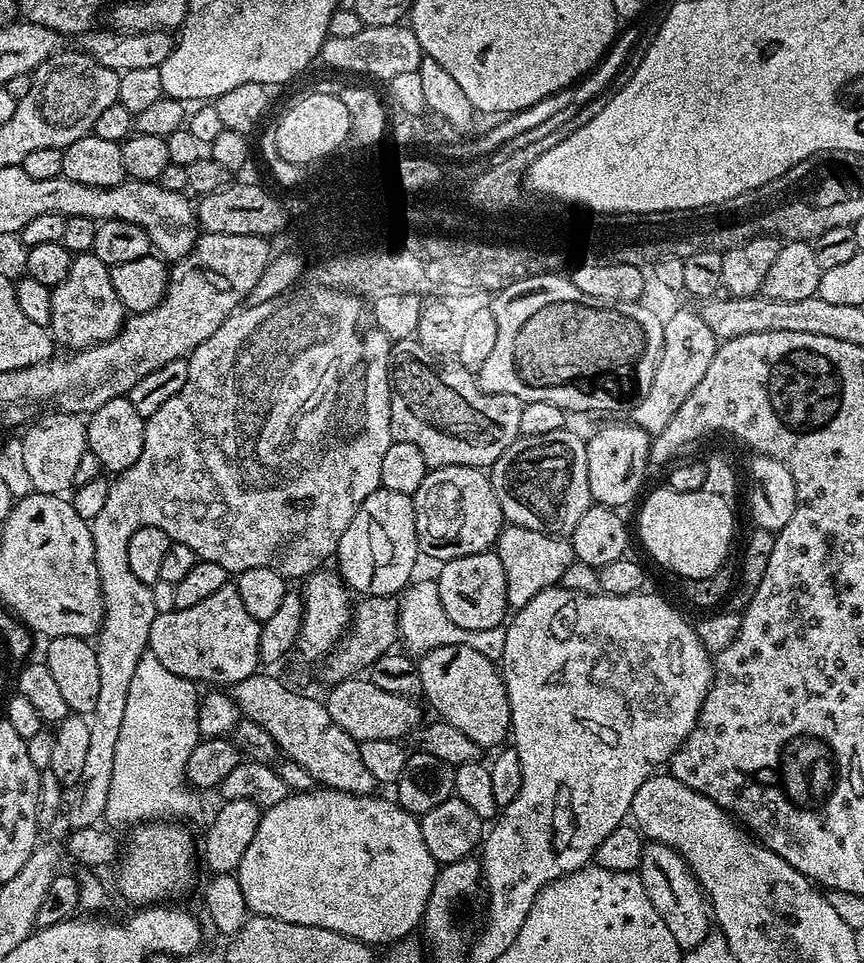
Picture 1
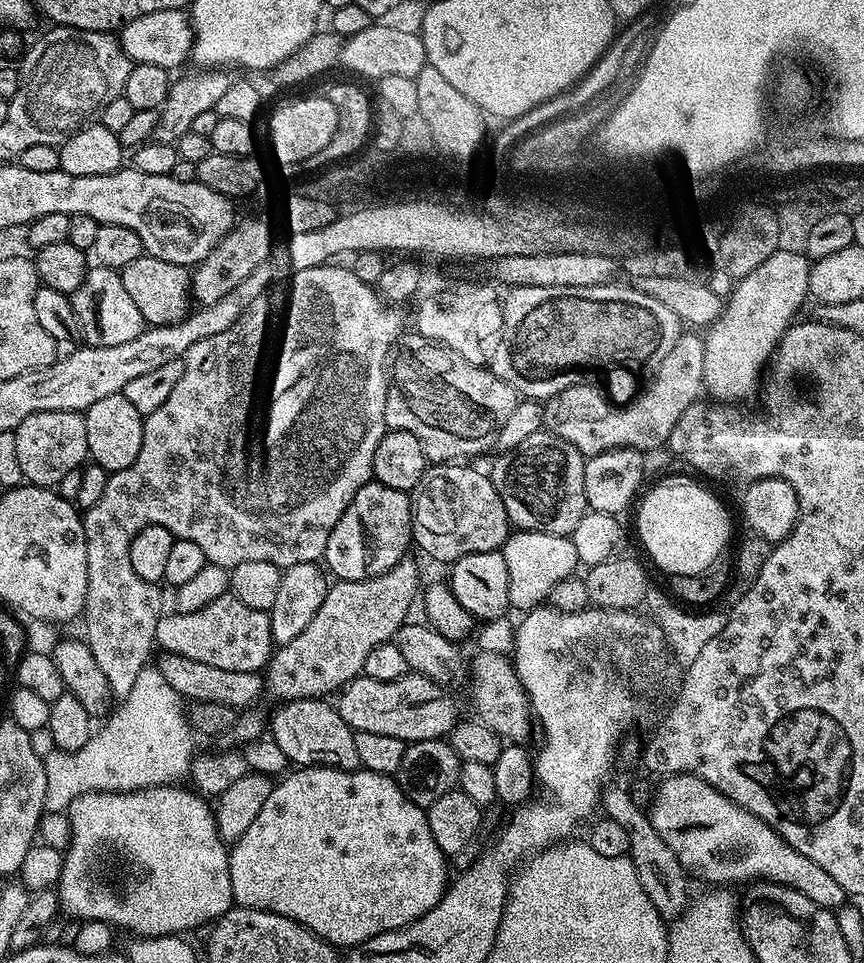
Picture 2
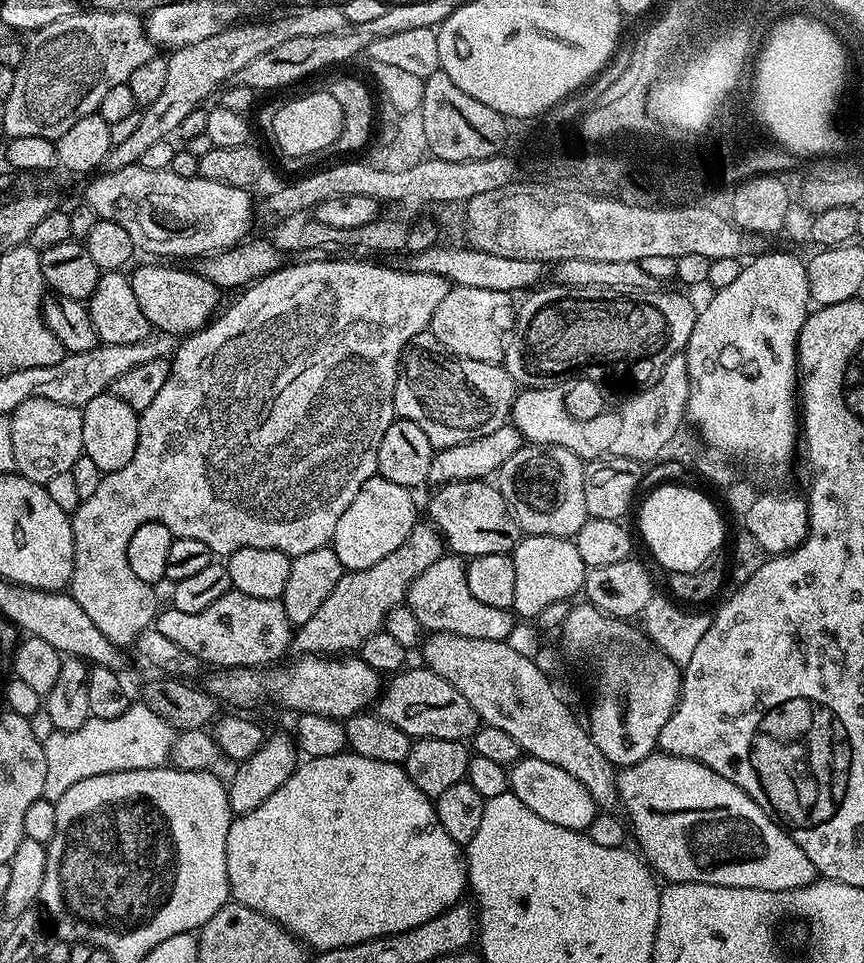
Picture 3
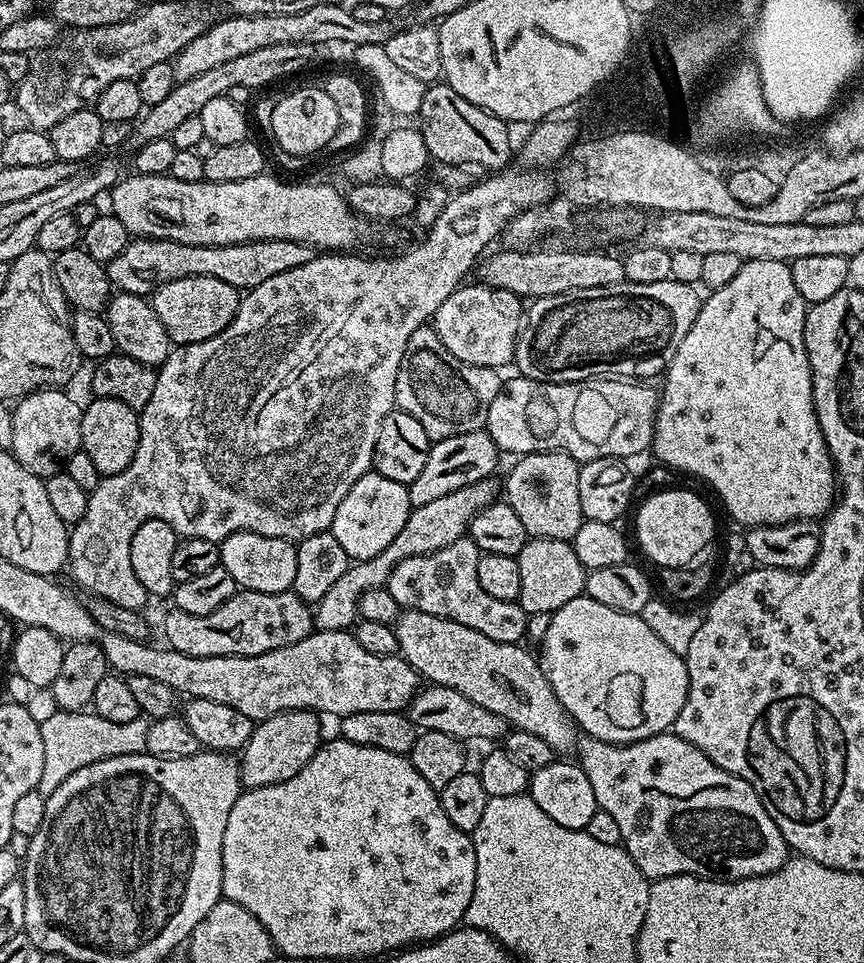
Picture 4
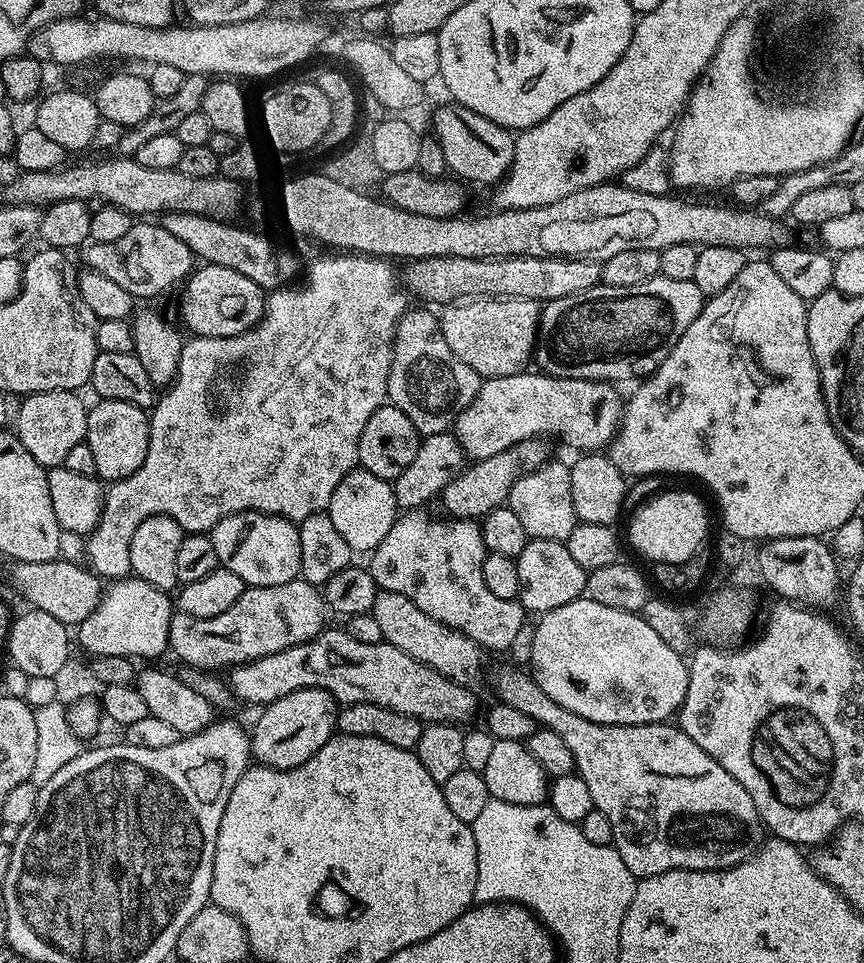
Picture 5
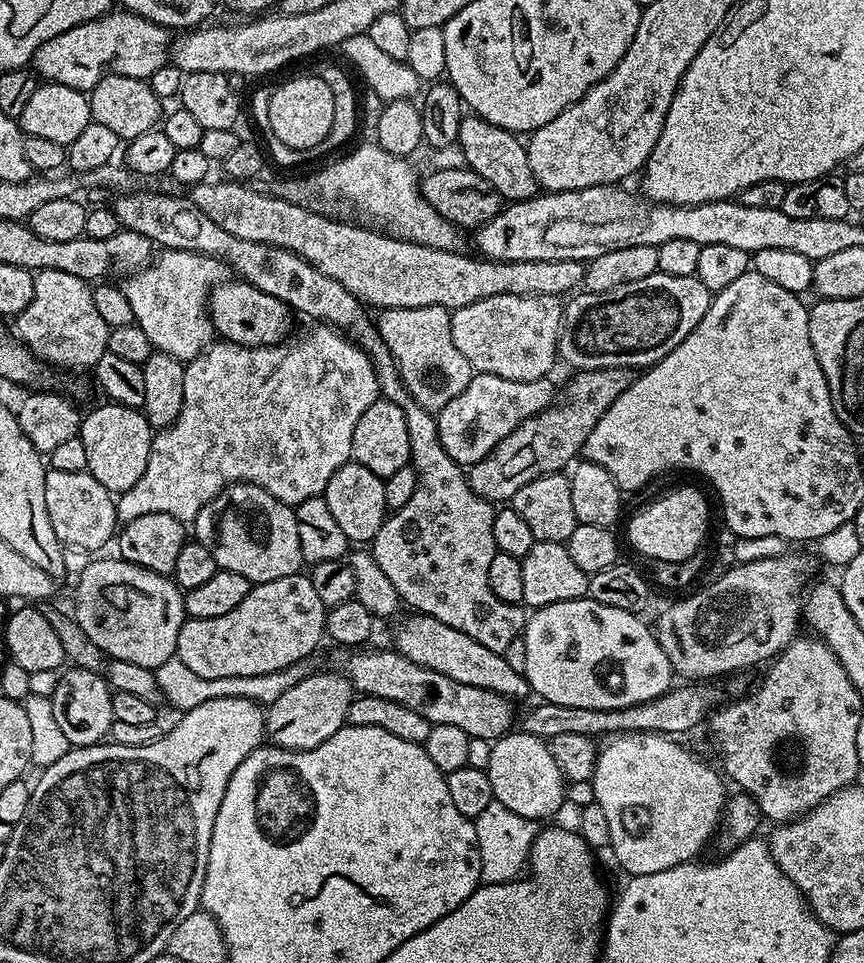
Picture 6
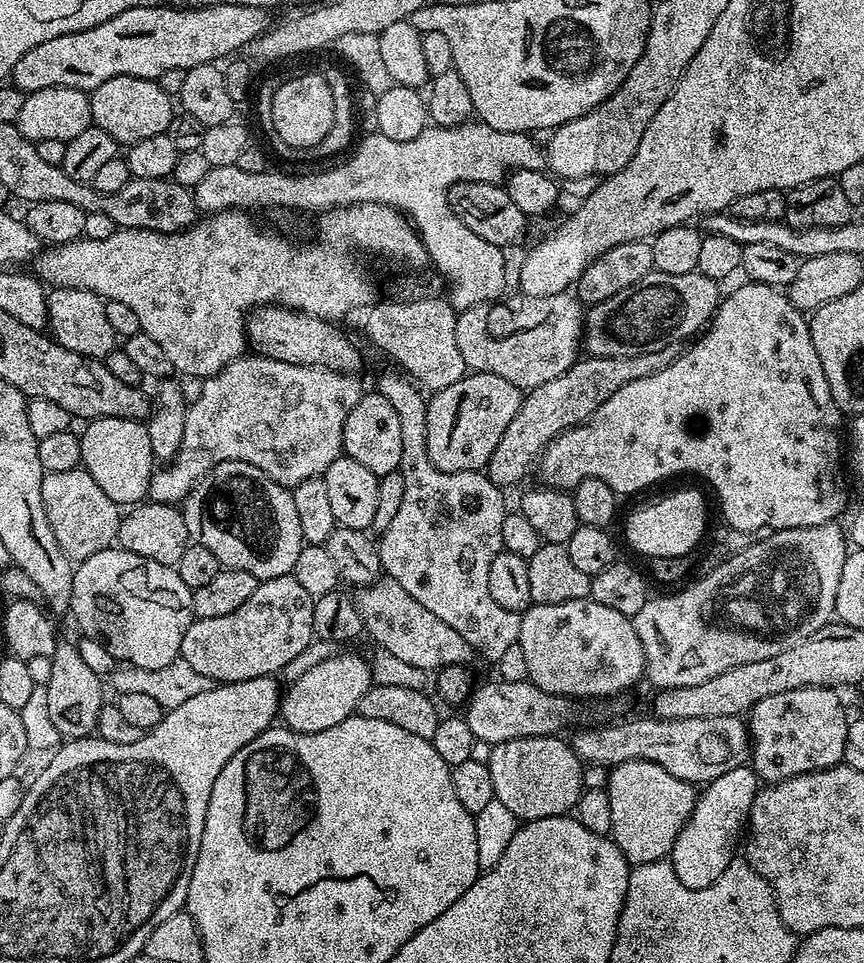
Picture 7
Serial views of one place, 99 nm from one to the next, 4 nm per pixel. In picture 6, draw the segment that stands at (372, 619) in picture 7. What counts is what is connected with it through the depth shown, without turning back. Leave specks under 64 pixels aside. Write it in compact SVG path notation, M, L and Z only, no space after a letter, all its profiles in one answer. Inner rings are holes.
M401 615L395 621L394 648L400 655L410 658L410 662L438 670L438 674L446 674L446 678L454 678L454 682L466 682L466 686L482 686L482 690L490 690L494 694L509 698L529 695L528 679L523 672L514 670L503 654L489 650L487 646L482 646L482 642L474 642L470 634L462 634L462 630L454 630L454 626L446 626L446 622L438 622L438 618L408 615L412 616Z

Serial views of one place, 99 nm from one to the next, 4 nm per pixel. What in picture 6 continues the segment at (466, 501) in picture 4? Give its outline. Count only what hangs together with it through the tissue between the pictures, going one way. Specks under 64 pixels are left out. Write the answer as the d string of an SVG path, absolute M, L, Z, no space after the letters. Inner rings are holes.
M607 368L577 371L573 376L576 377L564 388L564 400L557 399L548 408L526 418L526 422L510 430L510 434L506 434L506 438L486 454L486 458L467 469L468 484L474 494L483 500L508 502L522 486L526 486L526 482L534 482L534 478L552 472L564 472L581 455L586 438L590 438L590 430L594 430L598 418L602 418L602 414L606 414L606 410L610 410L614 401L632 384L634 372L630 368Z

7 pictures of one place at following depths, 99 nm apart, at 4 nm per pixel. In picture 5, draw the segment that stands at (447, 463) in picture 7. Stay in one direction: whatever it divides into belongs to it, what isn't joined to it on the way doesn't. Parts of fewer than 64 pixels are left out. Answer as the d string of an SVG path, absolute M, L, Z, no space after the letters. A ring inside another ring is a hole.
M525 370L515 376L493 376L480 385L480 392L456 417L454 434L460 440L465 453L473 461L485 460L494 454L502 454L510 446L533 438L560 436L564 444L576 450L604 450L611 445L620 431L625 401L615 392L611 383L603 380L575 380L550 376L539 370Z

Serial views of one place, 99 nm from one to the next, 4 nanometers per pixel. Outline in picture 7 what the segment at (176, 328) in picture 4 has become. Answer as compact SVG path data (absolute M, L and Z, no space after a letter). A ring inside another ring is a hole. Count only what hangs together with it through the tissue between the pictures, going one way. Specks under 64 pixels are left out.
M263 304L260 308L253 308L248 313L246 321L248 342L253 353L265 356L278 362L290 362L298 366L318 366L329 368L335 372L349 374L359 373L360 352L352 345L352 340L344 332L339 332L337 325L330 320L323 320L314 314L295 312L292 308L283 308L281 304Z

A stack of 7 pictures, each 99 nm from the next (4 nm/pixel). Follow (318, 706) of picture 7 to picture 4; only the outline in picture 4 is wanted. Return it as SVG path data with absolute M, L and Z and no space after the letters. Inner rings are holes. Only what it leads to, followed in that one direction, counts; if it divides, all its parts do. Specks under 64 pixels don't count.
M306 708L279 712L255 725L249 740L245 742L238 756L240 765L240 782L245 789L258 786L270 786L294 778L310 762L310 758L320 749L321 717Z

